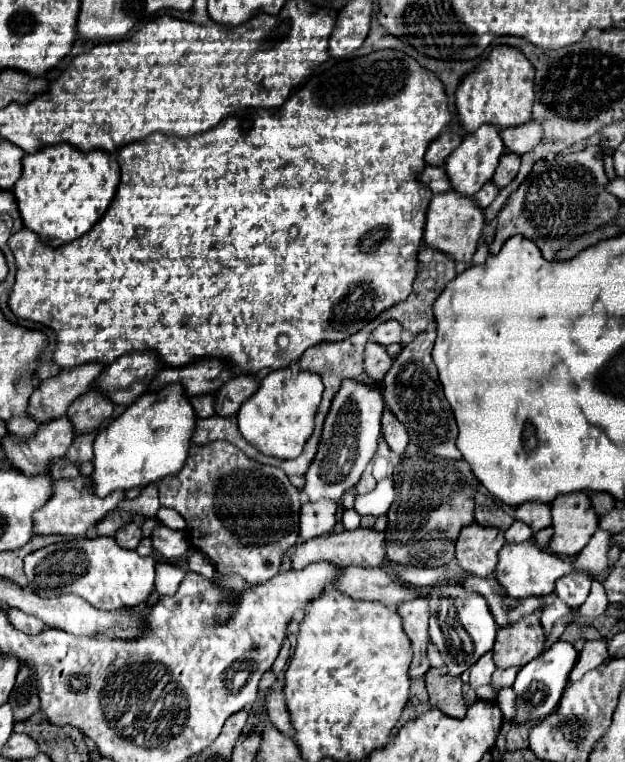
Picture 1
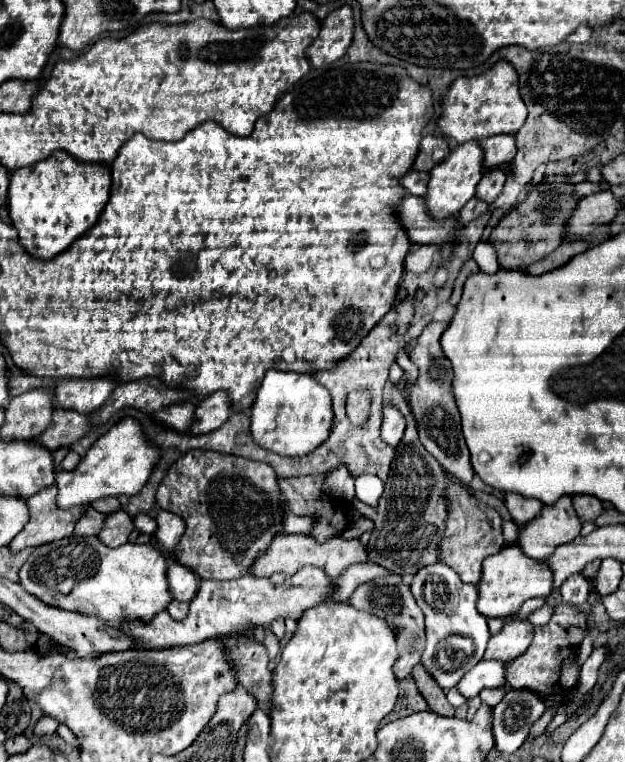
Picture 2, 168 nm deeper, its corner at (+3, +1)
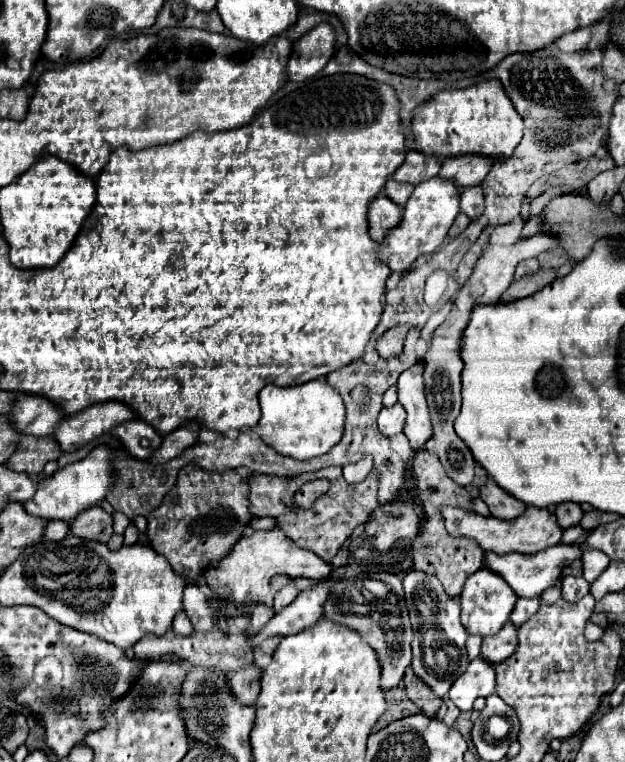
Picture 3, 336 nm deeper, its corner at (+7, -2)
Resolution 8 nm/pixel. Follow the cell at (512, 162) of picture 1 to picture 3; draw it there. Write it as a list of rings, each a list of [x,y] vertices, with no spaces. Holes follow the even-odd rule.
[[[480,185],[464,187],[460,191],[460,209],[470,219],[476,219],[476,217],[480,217],[484,213],[484,193],[482,193]]]

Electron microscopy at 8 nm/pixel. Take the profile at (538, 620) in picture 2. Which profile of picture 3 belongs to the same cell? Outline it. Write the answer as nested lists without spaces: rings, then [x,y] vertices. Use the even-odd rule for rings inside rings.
[[[518,599],[514,611],[512,611],[512,623],[516,627],[524,625],[536,611],[540,609],[540,599]]]

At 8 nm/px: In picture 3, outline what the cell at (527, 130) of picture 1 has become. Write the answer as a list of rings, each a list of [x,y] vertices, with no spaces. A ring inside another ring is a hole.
[[[458,155],[458,157],[448,157],[442,163],[440,177],[444,179],[456,179],[460,187],[472,187],[480,185],[484,177],[490,173],[494,165],[494,159],[484,157],[484,155]]]

